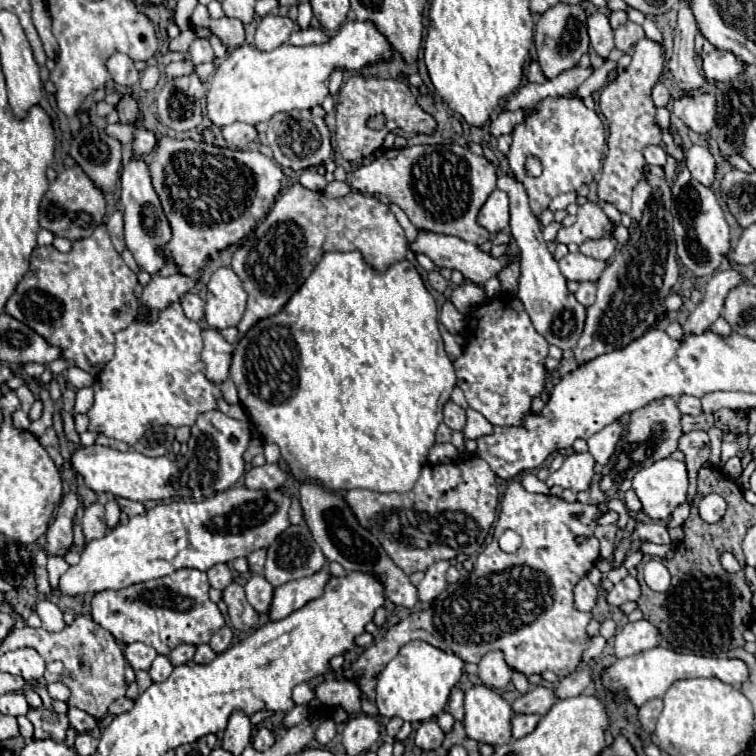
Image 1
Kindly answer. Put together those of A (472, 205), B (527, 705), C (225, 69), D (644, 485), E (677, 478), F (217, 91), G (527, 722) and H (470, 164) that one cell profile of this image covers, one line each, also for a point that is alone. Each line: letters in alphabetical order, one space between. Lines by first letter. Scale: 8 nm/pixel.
A H
B
C F
D E
G

